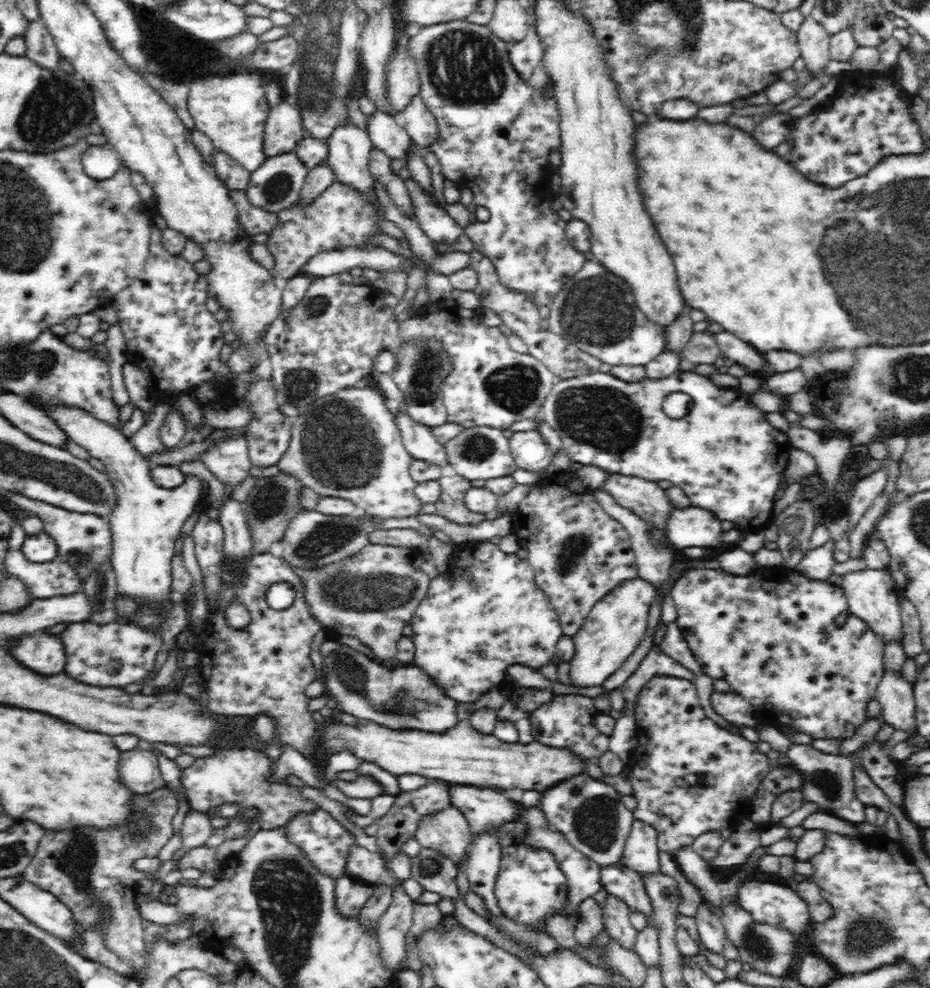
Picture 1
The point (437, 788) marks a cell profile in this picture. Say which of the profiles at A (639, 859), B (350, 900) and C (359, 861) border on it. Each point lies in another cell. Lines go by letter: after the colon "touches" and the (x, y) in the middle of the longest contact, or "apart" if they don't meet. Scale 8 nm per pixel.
A: apart
B: apart
C: touches (381, 857)

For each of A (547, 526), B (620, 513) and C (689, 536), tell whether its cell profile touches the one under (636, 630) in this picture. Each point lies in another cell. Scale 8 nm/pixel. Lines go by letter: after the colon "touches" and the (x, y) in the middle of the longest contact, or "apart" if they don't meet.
A: touches (599, 599)
B: touches (651, 583)
C: apart

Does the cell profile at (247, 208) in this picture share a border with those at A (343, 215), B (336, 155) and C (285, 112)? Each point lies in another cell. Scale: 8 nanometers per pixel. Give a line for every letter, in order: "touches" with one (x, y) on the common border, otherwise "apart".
A: touches (274, 224)
B: apart
C: apart

